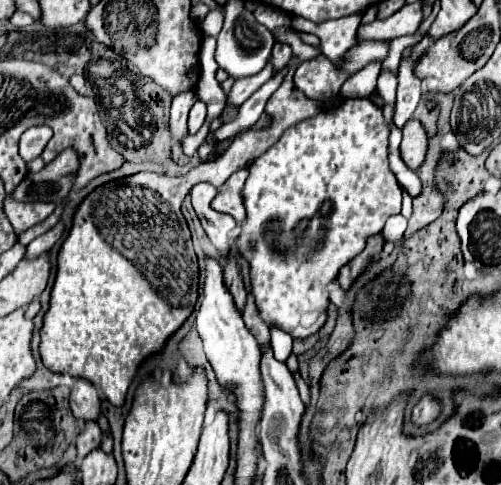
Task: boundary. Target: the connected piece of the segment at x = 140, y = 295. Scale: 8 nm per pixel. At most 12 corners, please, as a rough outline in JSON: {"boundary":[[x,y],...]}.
{"boundary":[[294,61],[214,161],[90,193],[58,255],[42,363],[122,407],[198,299],[182,201],[320,103]]}

